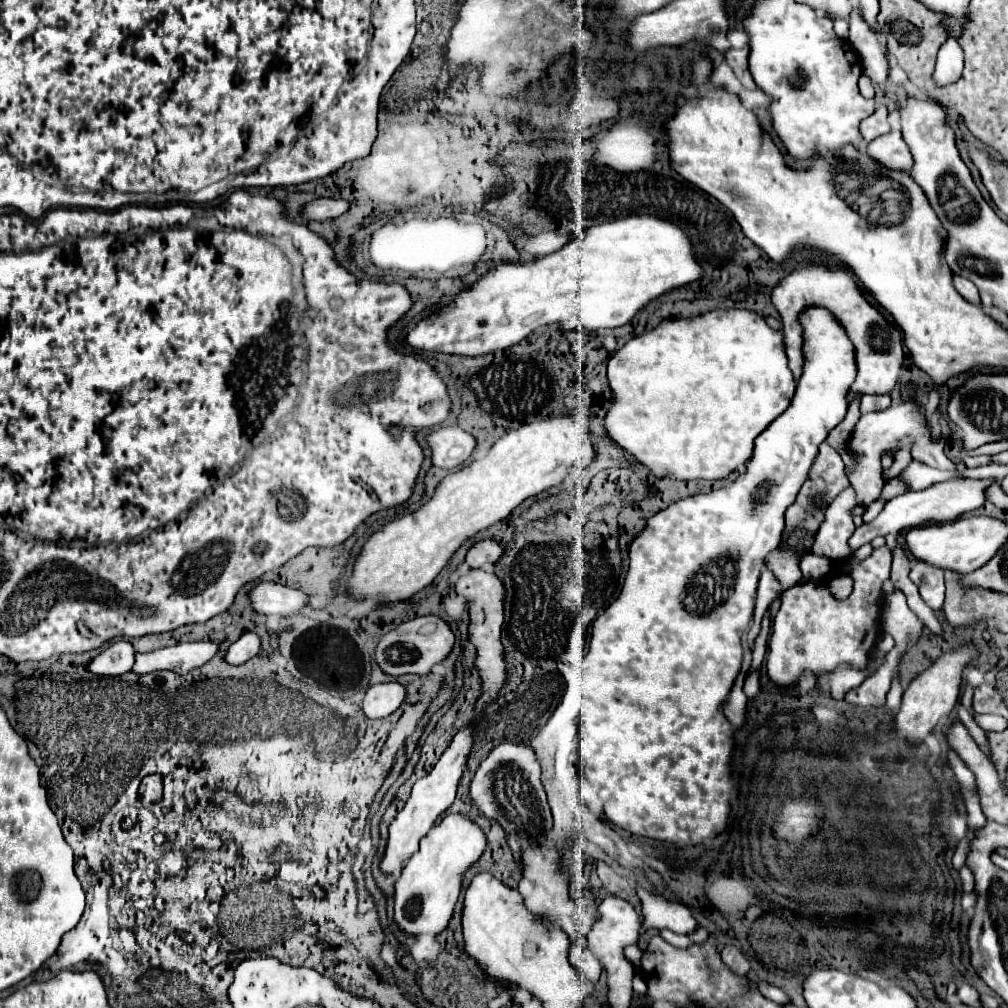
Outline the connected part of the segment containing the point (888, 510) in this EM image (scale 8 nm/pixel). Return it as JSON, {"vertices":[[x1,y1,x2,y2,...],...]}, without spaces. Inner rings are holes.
{"vertices":[[947,480,947,482,933,484,919,492,905,492,905,494,889,500,873,522,867,522,867,524,861,524,859,528,855,528,853,536,849,538,849,548,855,552,859,546,871,542,873,538,887,536,887,534,899,534,903,528,907,530,907,528,917,528,917,526,931,524,931,522,957,520,961,514,983,506,983,502,985,502,983,490,987,488,989,482,991,480,959,480,959,482]]}

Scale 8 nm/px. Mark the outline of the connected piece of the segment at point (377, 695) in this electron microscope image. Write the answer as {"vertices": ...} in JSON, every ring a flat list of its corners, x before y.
{"vertices":[[397,682,369,686,363,698,363,712,367,718,385,718,401,706,405,694,405,688]]}

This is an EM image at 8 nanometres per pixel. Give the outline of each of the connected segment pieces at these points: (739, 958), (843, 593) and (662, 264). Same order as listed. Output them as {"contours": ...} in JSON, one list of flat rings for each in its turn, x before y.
{"contours":[[[727,944,727,946,721,950,721,958,723,958,723,962,725,962,733,972,737,972,737,974,741,974,741,976,747,976,747,972,749,972,749,960,745,958,745,954,743,954,737,946]],[[837,574,837,576,833,576,833,578,829,580,827,586,829,586,833,598,845,600,845,598,851,594,851,590,853,590,853,580,847,574]],[[647,214,627,216,615,222,585,228,581,236,575,236,561,250,551,252,547,256,529,262,493,264,479,280,475,280,471,286,465,286,451,304,419,320,409,330,405,340,413,350,427,350,435,354,483,356,515,346,537,326,559,324,561,330,617,328,627,324,635,316,635,312,645,308,653,298,699,278,701,268,697,266,689,238,679,226]]]}

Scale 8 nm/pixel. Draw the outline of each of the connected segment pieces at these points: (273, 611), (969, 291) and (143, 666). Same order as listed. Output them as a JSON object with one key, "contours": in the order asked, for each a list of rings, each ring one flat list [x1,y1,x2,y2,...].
{"contours":[[[257,582,249,590,251,608,263,616,291,616,307,604,307,596,299,590,287,588,279,582]],[[953,274,953,286,955,286,955,290,957,290,957,292,967,300,967,302,971,302,971,304,977,304,977,302,979,302,977,286,975,286,971,280]],[[189,642,175,644,171,648,159,648,149,654,135,654,135,664,131,672,149,674,155,670,171,670,177,674,187,674,193,668,203,666,209,658,217,654,217,644,213,642]]]}

